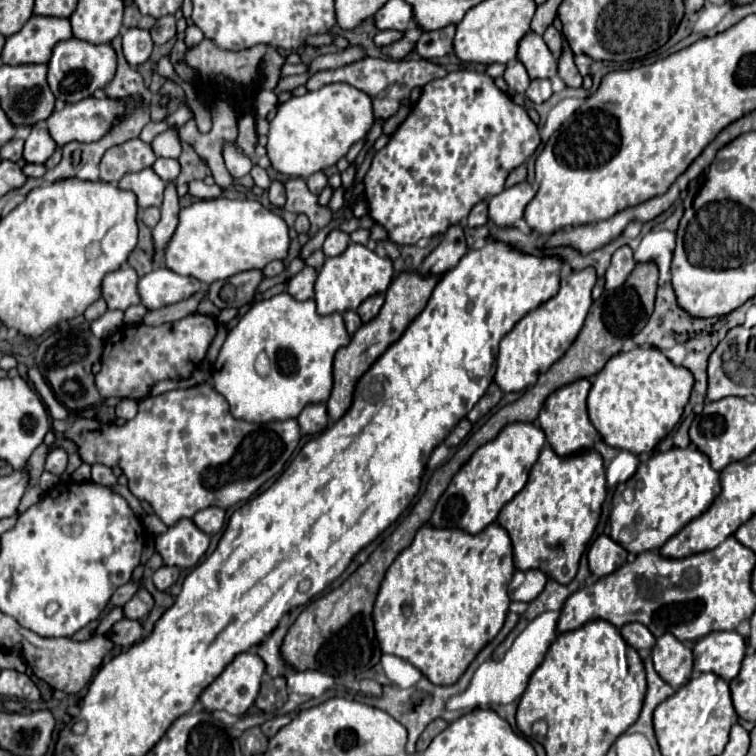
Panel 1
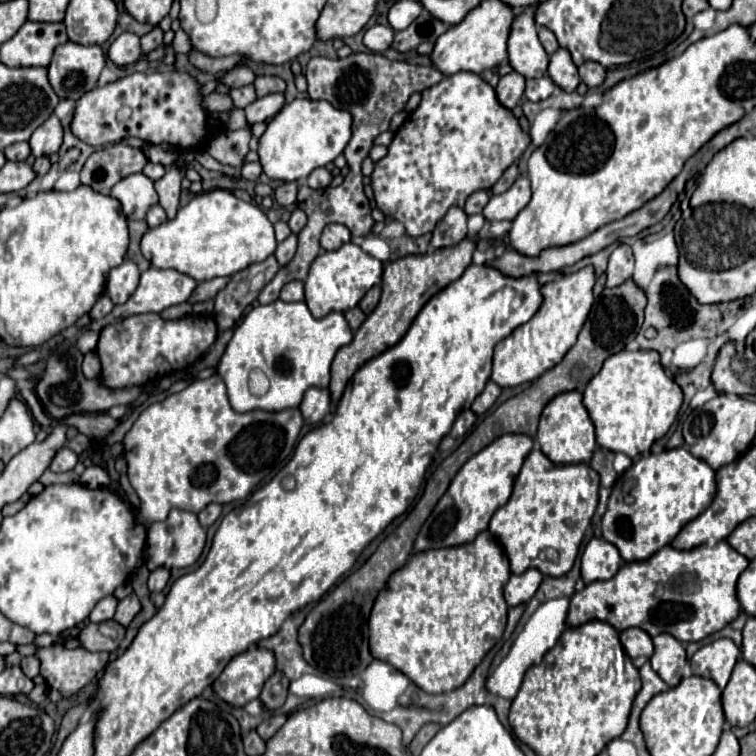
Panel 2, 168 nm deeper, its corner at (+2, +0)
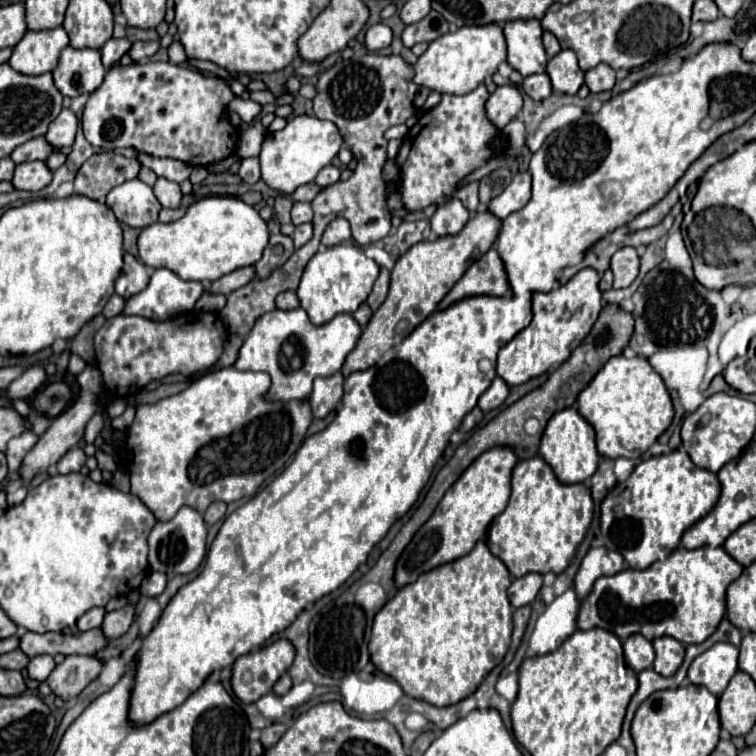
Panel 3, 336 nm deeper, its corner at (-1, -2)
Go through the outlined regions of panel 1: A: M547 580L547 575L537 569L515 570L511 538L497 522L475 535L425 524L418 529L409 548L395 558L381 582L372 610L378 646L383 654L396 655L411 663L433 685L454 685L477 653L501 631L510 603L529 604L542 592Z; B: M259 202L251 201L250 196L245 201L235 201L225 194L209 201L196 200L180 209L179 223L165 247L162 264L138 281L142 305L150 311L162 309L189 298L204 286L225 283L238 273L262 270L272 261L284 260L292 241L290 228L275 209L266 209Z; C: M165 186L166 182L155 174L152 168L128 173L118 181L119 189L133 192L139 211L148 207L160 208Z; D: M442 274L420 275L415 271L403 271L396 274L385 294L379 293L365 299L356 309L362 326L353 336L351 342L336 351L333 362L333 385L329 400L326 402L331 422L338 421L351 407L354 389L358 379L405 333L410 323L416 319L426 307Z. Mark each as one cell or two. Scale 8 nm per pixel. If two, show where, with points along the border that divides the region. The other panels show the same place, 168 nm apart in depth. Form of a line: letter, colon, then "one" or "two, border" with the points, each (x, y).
A: two, border (516, 571), (507, 583), (507, 593), (511, 601)
B: two, border (162, 263), (178, 274), (194, 276), (203, 286)
C: one
D: two, border (384, 294), (382, 304), (376, 314), (362, 324)

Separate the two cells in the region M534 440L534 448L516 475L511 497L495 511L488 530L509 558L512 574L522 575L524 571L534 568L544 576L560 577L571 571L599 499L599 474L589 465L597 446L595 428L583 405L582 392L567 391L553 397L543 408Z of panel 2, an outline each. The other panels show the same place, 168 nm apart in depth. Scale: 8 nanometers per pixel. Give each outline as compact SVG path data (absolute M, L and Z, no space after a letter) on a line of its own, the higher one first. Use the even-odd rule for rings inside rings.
M577 390L559 393L543 408L535 445L557 465L590 462L596 448L595 428L583 405L583 394Z
M535 445L516 475L511 497L495 511L488 528L509 558L512 574L522 575L524 571L534 568L544 576L560 577L571 571L585 531L591 526L597 509L599 489L599 474L591 468L589 462L557 465Z

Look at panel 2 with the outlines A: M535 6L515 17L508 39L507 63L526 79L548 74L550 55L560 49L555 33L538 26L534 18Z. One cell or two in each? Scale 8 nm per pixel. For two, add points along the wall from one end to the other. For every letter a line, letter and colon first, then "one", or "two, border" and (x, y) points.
A: two, border (538, 26), (538, 40), (549, 55)

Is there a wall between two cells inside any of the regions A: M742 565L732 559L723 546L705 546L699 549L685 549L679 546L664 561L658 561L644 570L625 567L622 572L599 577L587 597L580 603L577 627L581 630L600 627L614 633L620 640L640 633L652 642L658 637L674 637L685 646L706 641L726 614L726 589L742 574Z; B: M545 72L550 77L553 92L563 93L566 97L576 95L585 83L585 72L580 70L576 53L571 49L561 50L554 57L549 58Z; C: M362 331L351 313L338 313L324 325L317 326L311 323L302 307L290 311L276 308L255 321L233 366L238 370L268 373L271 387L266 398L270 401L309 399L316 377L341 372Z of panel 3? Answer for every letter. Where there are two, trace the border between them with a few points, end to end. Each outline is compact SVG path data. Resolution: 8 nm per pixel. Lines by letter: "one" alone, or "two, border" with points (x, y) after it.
A: one
B: one
C: one

